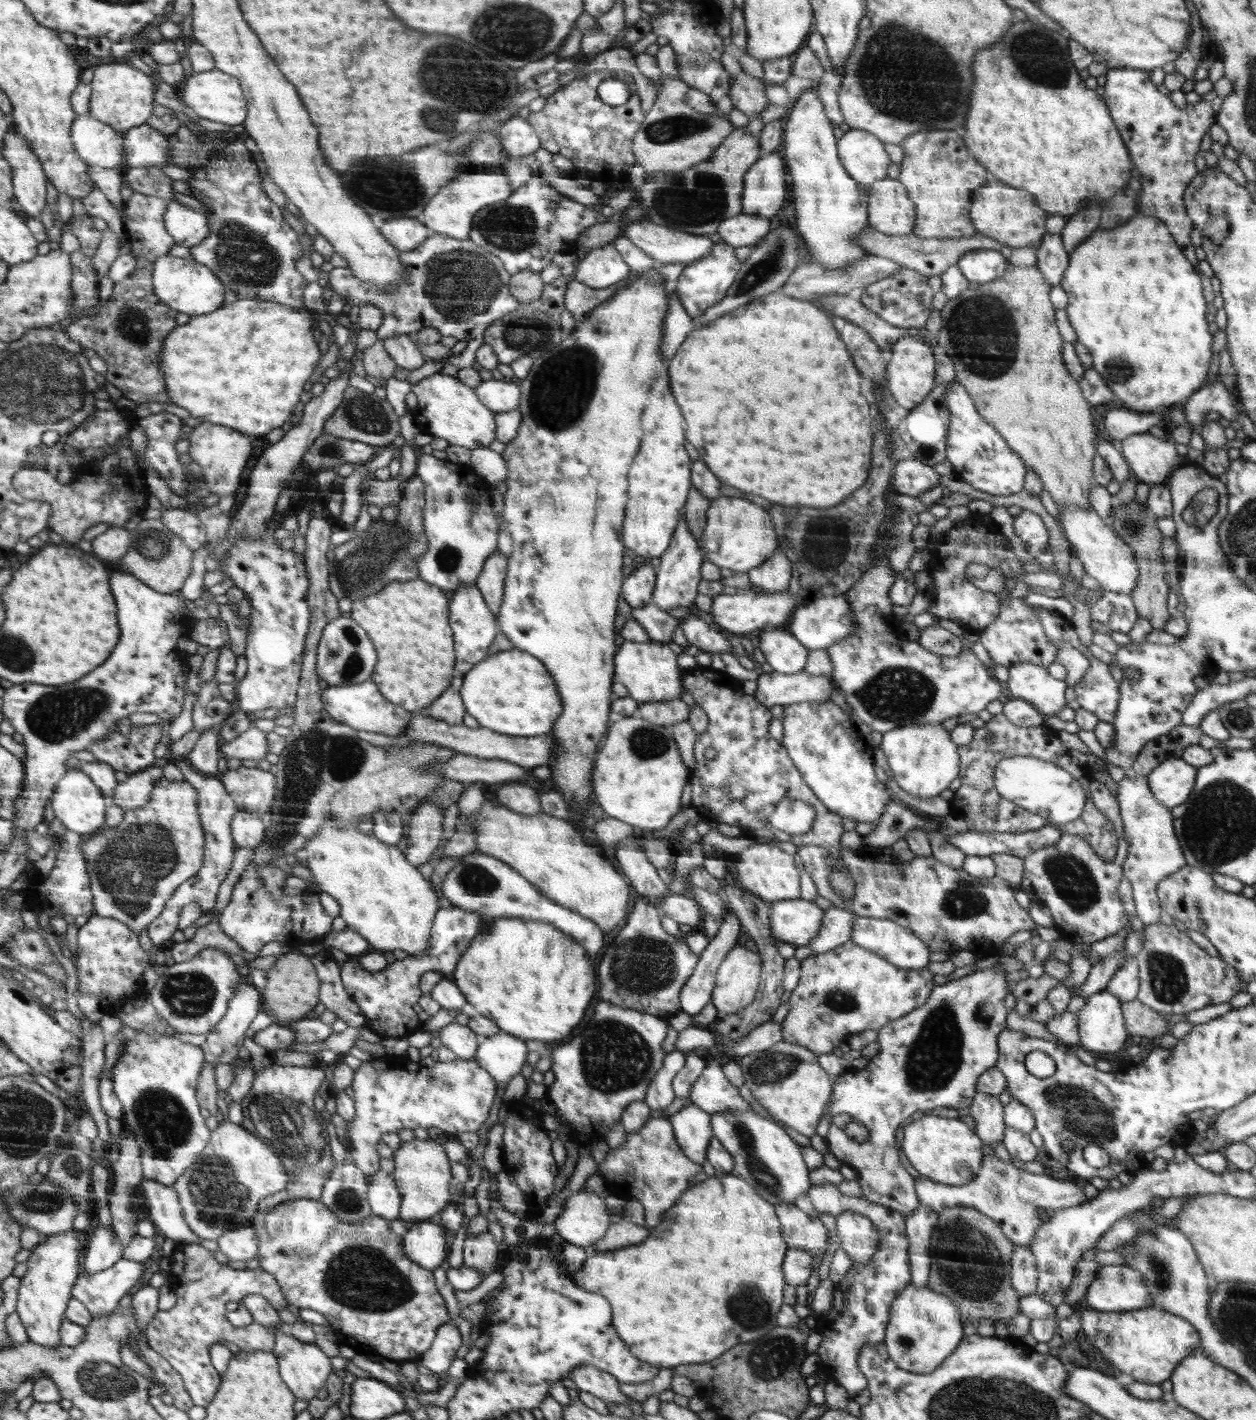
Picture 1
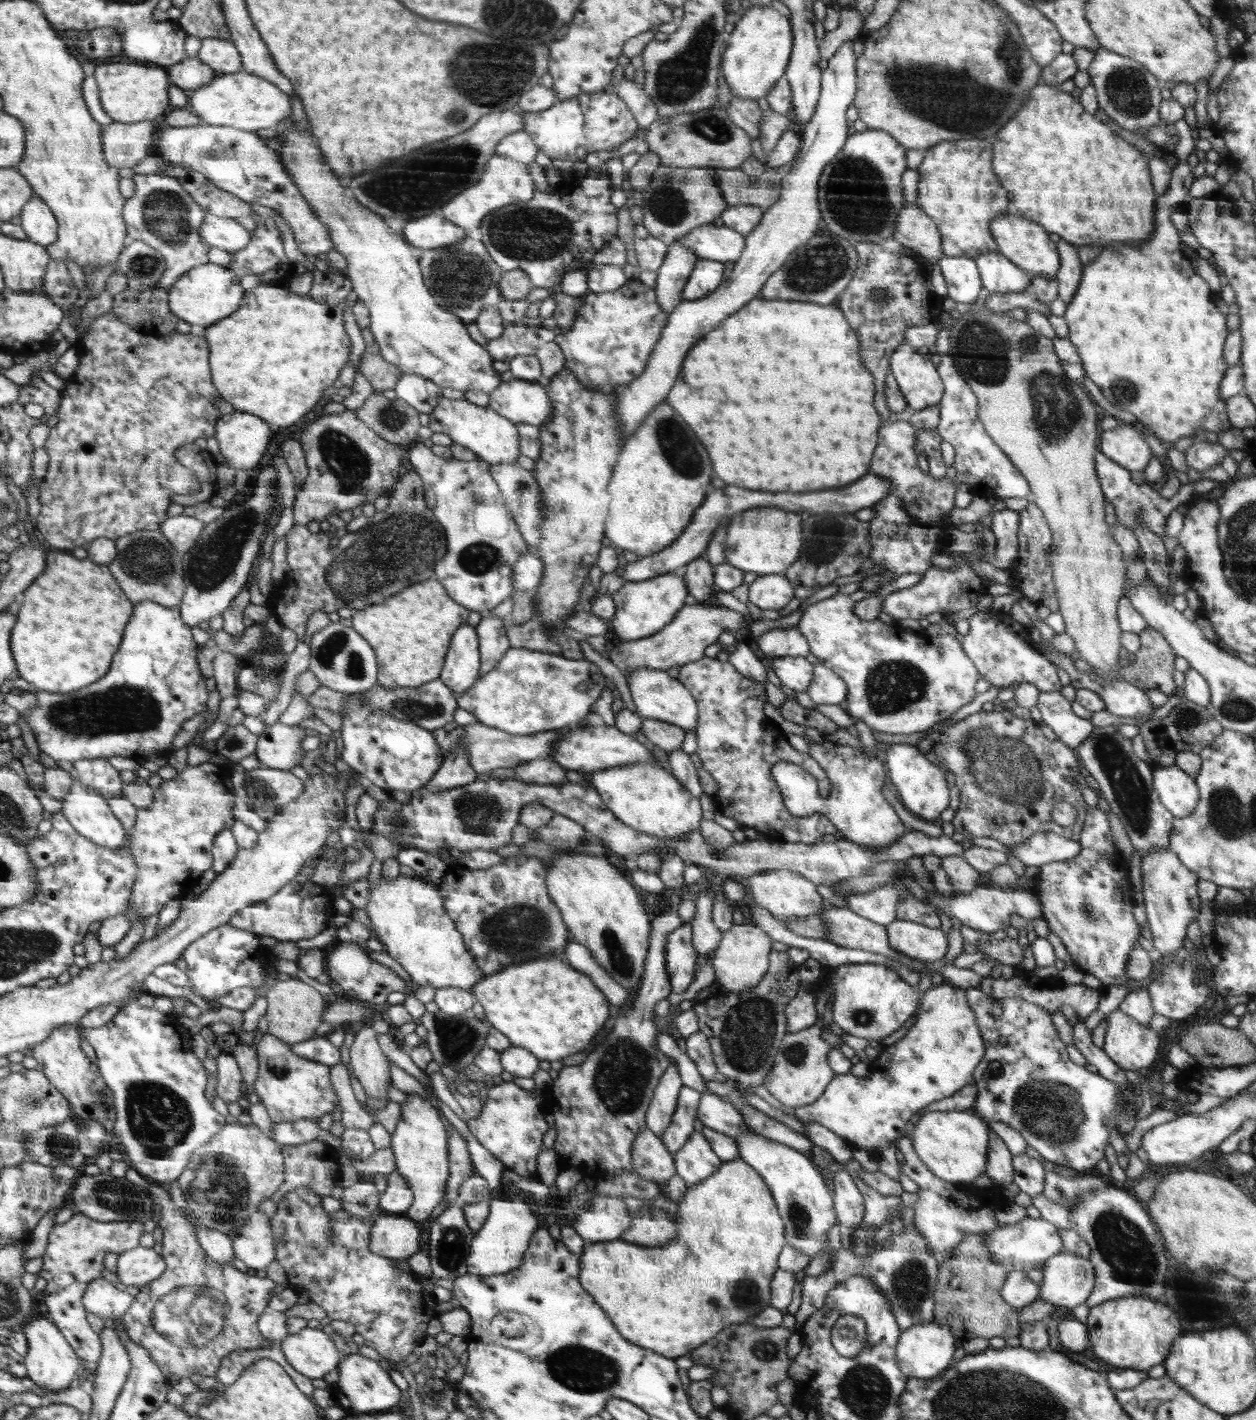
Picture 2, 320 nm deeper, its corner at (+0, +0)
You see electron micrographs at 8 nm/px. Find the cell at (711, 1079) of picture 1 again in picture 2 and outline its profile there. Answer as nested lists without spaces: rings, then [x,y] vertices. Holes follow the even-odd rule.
[[[802,1122],[808,1132],[808,1140],[814,1146],[823,1148],[834,1157],[835,1161],[841,1164],[847,1163],[853,1158],[853,1150],[847,1142],[832,1132],[828,1127],[822,1126],[817,1122]]]

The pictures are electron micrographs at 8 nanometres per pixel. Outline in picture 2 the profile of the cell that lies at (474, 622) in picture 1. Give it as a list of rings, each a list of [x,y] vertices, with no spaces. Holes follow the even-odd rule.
[[[468,623],[463,624],[450,640],[450,652],[446,654],[440,680],[456,696],[469,691],[481,675],[480,637],[476,631]]]

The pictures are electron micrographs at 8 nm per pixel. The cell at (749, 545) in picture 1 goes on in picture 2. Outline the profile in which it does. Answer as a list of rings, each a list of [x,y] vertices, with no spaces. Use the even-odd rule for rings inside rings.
[[[780,508],[746,510],[733,516],[726,529],[724,546],[727,562],[744,572],[756,572],[758,575],[784,574],[797,562],[804,545],[800,516]]]

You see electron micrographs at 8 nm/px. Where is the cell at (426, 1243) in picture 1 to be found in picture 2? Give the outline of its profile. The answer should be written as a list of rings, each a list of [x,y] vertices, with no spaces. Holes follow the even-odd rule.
[[[379,1213],[370,1232],[370,1247],[374,1253],[394,1260],[407,1261],[420,1248],[421,1231],[407,1217]]]

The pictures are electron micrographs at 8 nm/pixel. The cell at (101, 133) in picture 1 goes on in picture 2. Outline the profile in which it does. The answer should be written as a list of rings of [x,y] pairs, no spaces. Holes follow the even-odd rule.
[[[156,119],[154,121],[142,121],[137,123],[121,123],[115,121],[112,126],[108,126],[105,129],[104,142],[105,142],[105,153],[111,165],[120,168],[132,168],[136,166],[139,162],[142,162],[148,154],[150,154],[150,148],[155,150],[153,146],[155,140],[155,130],[157,130],[157,121],[161,119]]]

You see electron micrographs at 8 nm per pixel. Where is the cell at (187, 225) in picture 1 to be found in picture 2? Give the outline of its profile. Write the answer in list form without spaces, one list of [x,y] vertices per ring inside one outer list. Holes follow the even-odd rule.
[[[204,214],[198,234],[211,248],[236,252],[250,244],[250,233],[234,218],[225,218],[212,214]]]

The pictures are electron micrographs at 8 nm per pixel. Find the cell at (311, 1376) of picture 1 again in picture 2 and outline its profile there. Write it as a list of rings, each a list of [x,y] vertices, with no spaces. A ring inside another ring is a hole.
[[[306,1327],[278,1343],[297,1373],[309,1379],[324,1378],[338,1366],[338,1350],[328,1334]]]

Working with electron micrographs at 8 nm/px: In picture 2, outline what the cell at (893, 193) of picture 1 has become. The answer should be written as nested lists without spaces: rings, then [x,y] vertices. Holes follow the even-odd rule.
[[[905,202],[891,239],[913,248],[927,261],[938,262],[944,257],[941,232],[930,216],[914,203]]]

